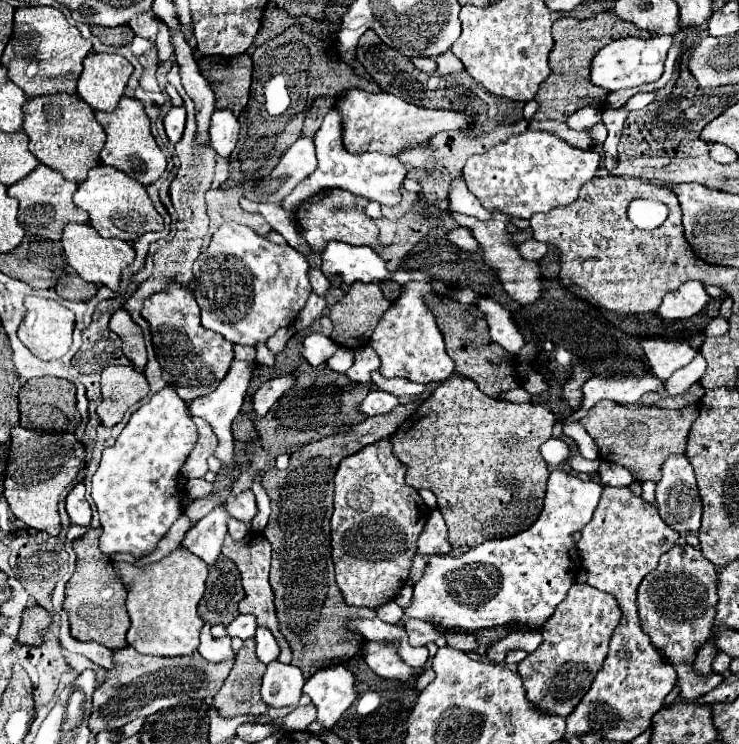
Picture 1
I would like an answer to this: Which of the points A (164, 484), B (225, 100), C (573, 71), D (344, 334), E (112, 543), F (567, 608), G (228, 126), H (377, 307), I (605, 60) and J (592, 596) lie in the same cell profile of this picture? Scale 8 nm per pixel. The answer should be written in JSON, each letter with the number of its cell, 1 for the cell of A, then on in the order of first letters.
{"A":1,"B":2,"C":3,"D":4,"E":1,"F":5,"G":6,"H":4,"I":7,"J":5}

